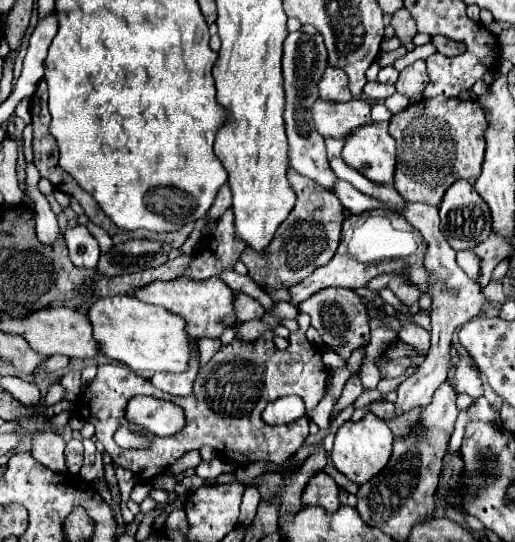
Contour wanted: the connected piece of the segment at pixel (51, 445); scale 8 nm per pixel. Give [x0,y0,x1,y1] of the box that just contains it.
[31,429,67,473]

